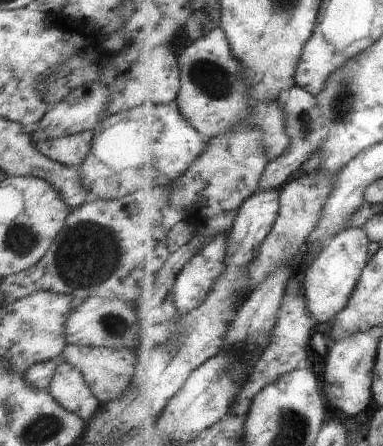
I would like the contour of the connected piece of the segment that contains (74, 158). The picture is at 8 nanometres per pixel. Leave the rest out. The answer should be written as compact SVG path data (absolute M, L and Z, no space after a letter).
M87 130L70 136L37 140L31 138L31 143L51 161L70 168L78 167L87 157L93 141L93 131Z

